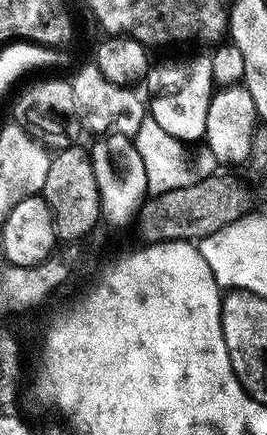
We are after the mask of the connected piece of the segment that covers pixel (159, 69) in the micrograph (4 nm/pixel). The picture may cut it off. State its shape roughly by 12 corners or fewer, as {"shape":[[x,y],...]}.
{"shape":[[207,56],[153,64],[150,116],[203,138],[214,92]]}

